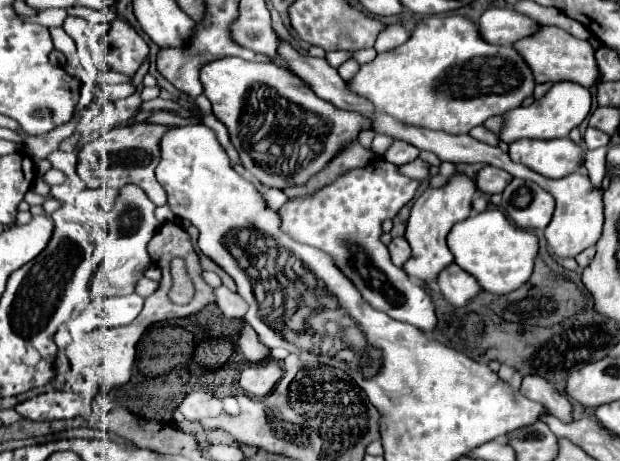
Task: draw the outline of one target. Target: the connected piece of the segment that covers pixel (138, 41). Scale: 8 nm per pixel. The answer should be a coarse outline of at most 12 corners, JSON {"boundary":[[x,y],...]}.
{"boundary":[[127,21],[111,22],[95,66],[133,76],[149,54]]}

